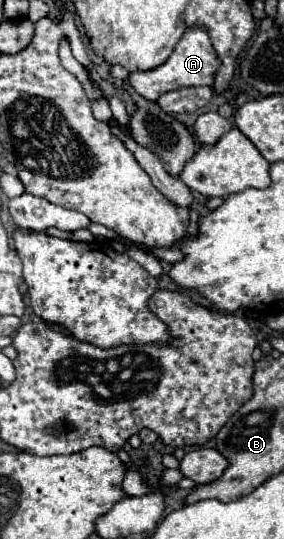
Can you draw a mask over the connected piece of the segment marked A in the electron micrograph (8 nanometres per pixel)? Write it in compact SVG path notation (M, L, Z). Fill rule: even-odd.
M192 25L186 29L186 33L182 35L182 39L178 41L174 53L170 55L170 59L152 69L152 71L138 71L138 73L132 73L128 79L130 79L130 85L148 101L156 101L160 95L168 93L168 91L174 91L174 89L182 89L182 87L198 87L198 85L212 85L214 83L214 77L216 77L216 71L220 69L220 59L212 47L212 41L210 41L210 35L208 31L202 27L202 25Z

